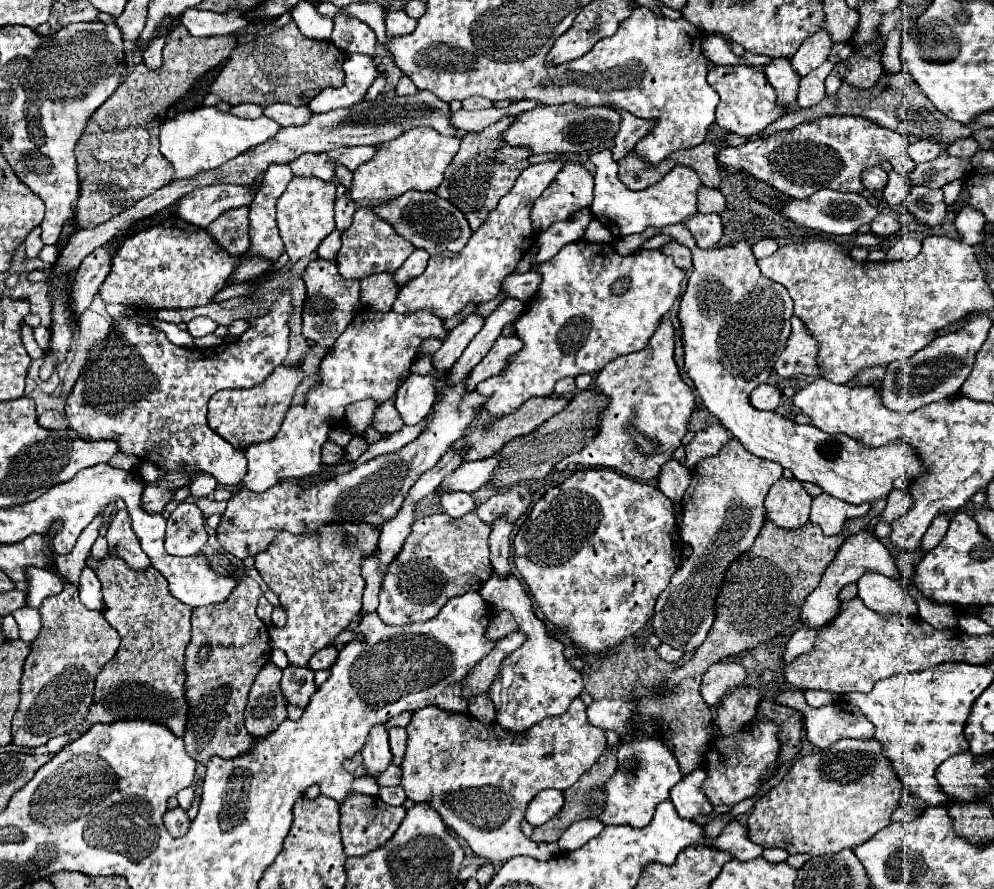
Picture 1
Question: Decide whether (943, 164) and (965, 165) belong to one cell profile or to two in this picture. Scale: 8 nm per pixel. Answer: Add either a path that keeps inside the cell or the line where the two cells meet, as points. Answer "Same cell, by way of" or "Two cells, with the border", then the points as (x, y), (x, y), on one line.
Same cell, by way of (954, 162)

